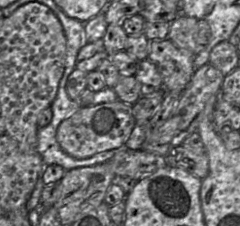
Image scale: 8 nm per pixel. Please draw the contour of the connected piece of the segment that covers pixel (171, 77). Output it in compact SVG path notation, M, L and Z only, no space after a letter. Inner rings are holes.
M166 38L150 41L148 59L157 67L166 92L183 93L195 72L193 53Z

